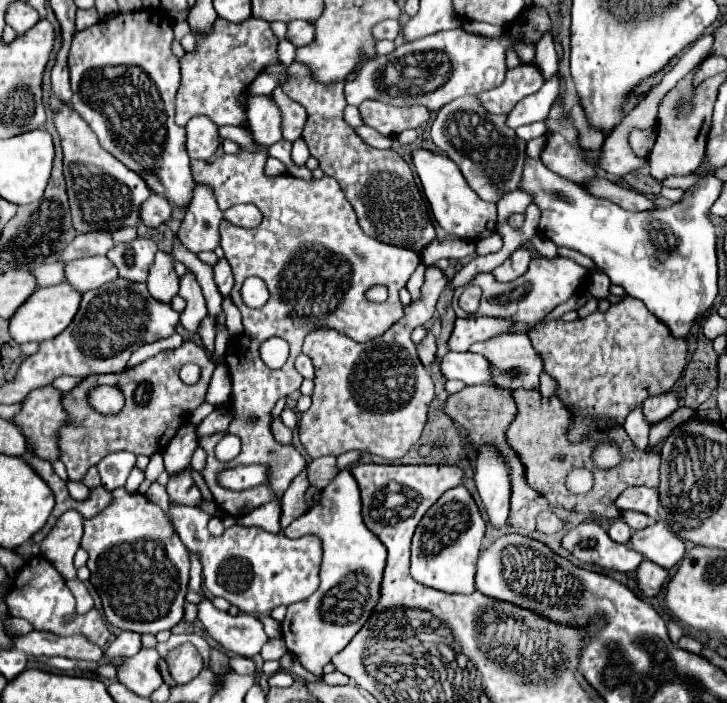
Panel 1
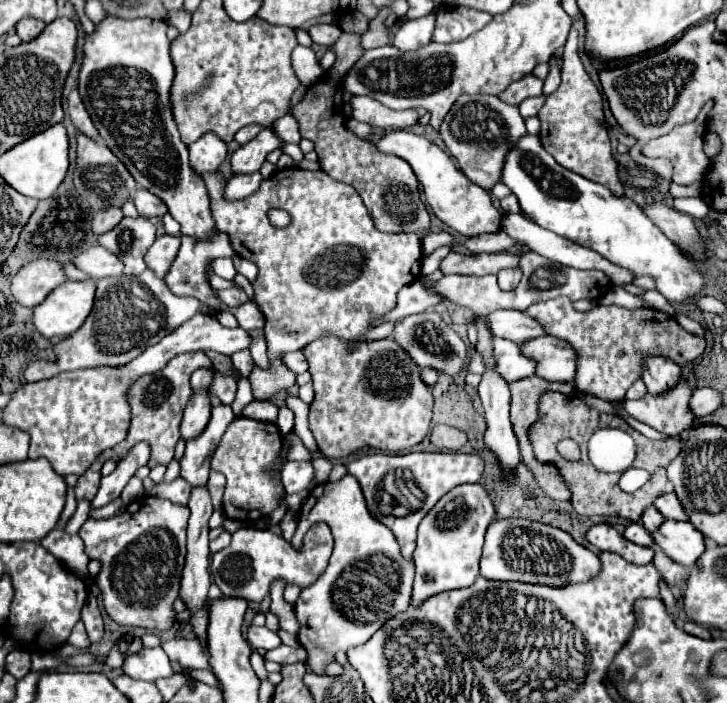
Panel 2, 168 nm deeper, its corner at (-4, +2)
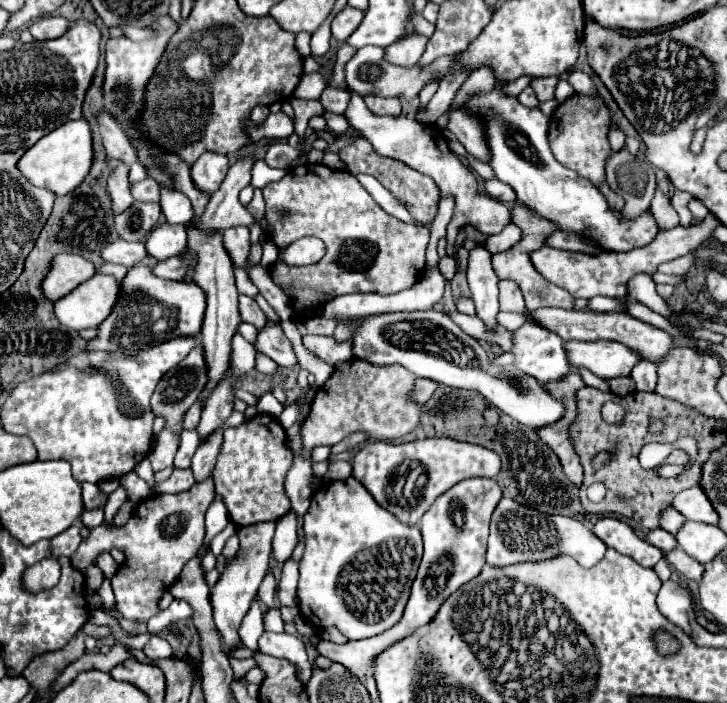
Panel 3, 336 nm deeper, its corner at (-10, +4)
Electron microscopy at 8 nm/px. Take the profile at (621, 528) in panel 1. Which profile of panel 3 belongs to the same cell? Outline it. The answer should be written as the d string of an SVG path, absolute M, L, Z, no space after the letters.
M661 528L651 530L651 532L647 534L647 542L651 542L653 546L657 546L657 548L659 548L659 550L663 550L663 552L669 552L671 548L675 548L675 546L677 546L675 536L673 536L673 534L669 534L667 530L661 530Z

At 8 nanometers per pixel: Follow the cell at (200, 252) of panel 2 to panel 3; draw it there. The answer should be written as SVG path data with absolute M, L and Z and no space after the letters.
M187 254L187 260L179 258L179 256L173 256L173 258L167 258L163 262L157 262L151 270L155 272L155 276L159 278L167 278L167 280L183 280L185 276L185 270L187 270L187 264L195 264L195 260L191 258L191 254Z

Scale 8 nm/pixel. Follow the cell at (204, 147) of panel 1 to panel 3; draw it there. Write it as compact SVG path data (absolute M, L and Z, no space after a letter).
M207 152L191 166L191 180L193 180L195 188L199 188L207 194L213 194L219 188L219 184L223 182L227 168L229 168L227 156Z

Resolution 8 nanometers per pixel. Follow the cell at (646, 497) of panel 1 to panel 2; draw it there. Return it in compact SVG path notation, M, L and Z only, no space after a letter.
M661 494L655 498L653 506L665 516L665 518L673 518L673 520L687 520L679 500L675 494Z

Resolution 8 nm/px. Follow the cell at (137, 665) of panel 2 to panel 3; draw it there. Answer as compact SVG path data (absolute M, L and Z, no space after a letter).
M151 636L151 640L143 646L143 652L149 656L149 658L167 658L173 654L169 642L161 636Z

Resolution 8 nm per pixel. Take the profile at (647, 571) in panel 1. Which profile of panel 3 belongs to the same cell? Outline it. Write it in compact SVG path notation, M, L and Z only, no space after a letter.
M675 548L675 550L667 552L665 558L667 558L667 562L669 562L669 564L679 572L679 574L683 574L683 576L689 578L689 580L699 582L701 576L703 576L703 572L705 572L703 564L699 564L695 558L687 556L681 548Z

